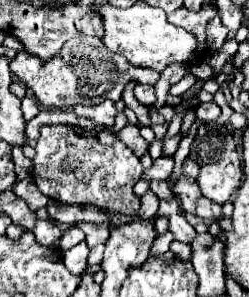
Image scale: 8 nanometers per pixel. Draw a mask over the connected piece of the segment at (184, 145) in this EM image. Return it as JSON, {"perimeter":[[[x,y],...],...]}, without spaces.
{"perimeter":[[[196,120],[195,123],[193,123],[193,125],[191,126],[189,135],[181,139],[179,143],[179,147],[177,151],[175,152],[175,154],[173,155],[175,165],[174,165],[172,174],[169,178],[169,184],[171,186],[176,182],[177,178],[182,174],[183,162],[186,156],[189,156],[190,154],[191,145],[193,143],[195,133],[201,124],[204,124],[204,122],[199,121],[199,120]]]}

